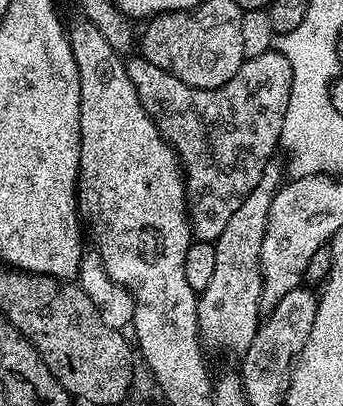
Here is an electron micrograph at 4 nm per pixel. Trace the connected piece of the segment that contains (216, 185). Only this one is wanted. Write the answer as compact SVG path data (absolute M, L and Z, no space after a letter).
M274 49L244 58L241 69L225 85L217 89L197 89L177 81L173 73L157 69L148 59L136 57L126 60L129 81L137 89L137 97L148 115L159 126L164 139L170 143L179 162L183 164L183 178L187 184L187 210L191 217L193 235L199 241L213 241L221 237L229 217L241 209L241 201L253 193L261 181L265 165L272 162L279 146L279 134L285 121L285 109L289 105L289 93L293 85L293 69L287 58Z

